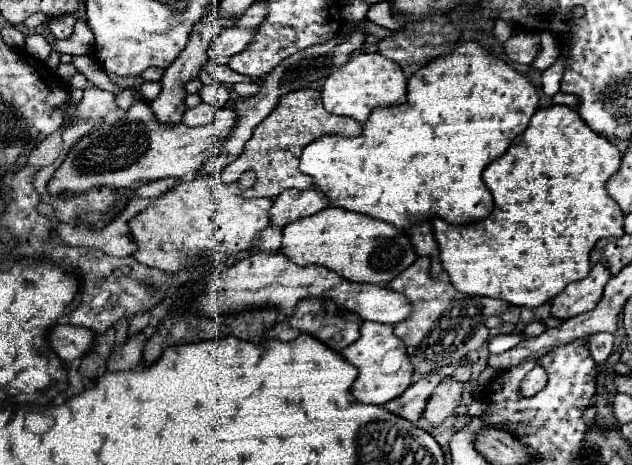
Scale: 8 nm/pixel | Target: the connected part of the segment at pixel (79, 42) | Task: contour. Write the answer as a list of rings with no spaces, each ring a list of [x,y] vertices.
[[[77,20],[75,32],[71,38],[53,42],[53,50],[65,52],[65,54],[89,54],[91,46],[93,46],[93,32],[83,20]]]

